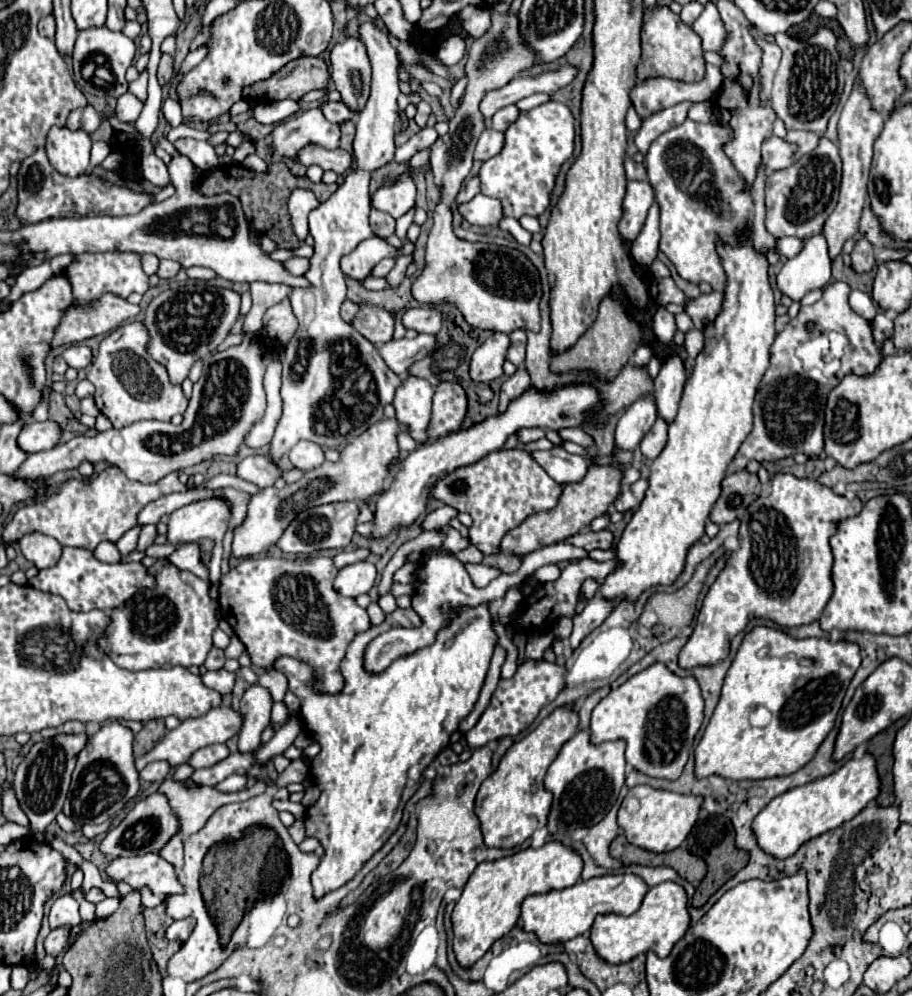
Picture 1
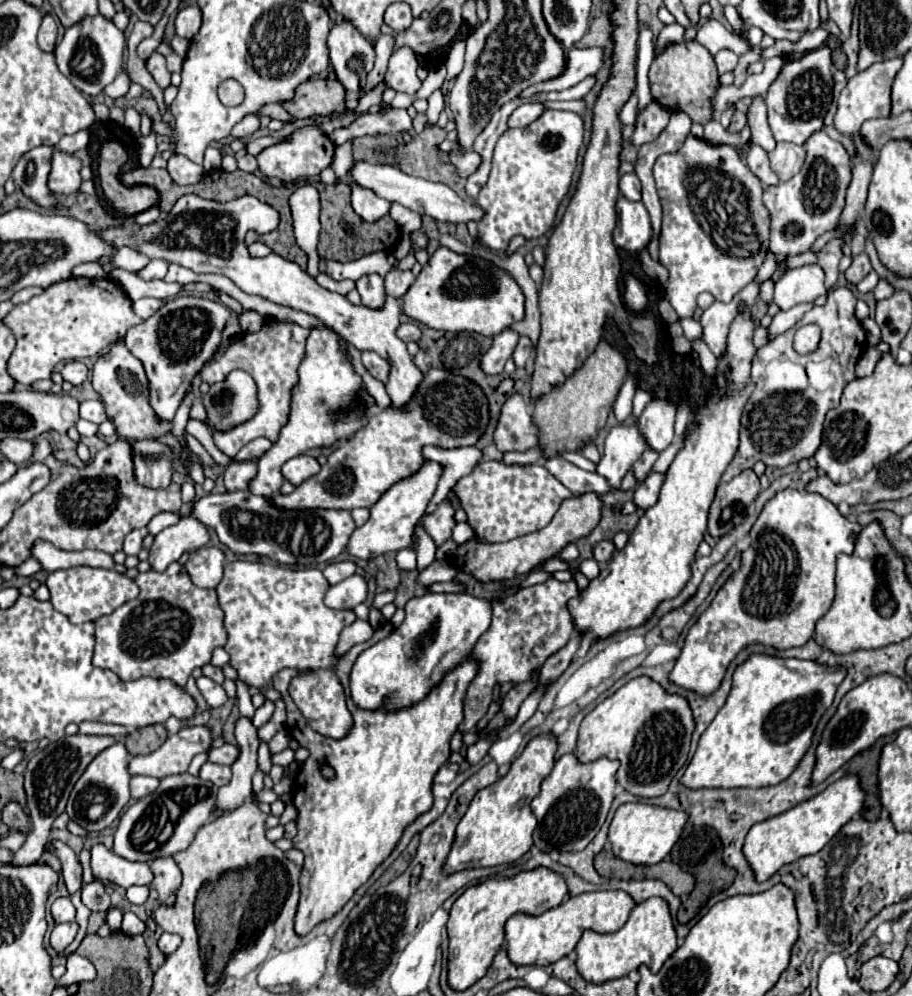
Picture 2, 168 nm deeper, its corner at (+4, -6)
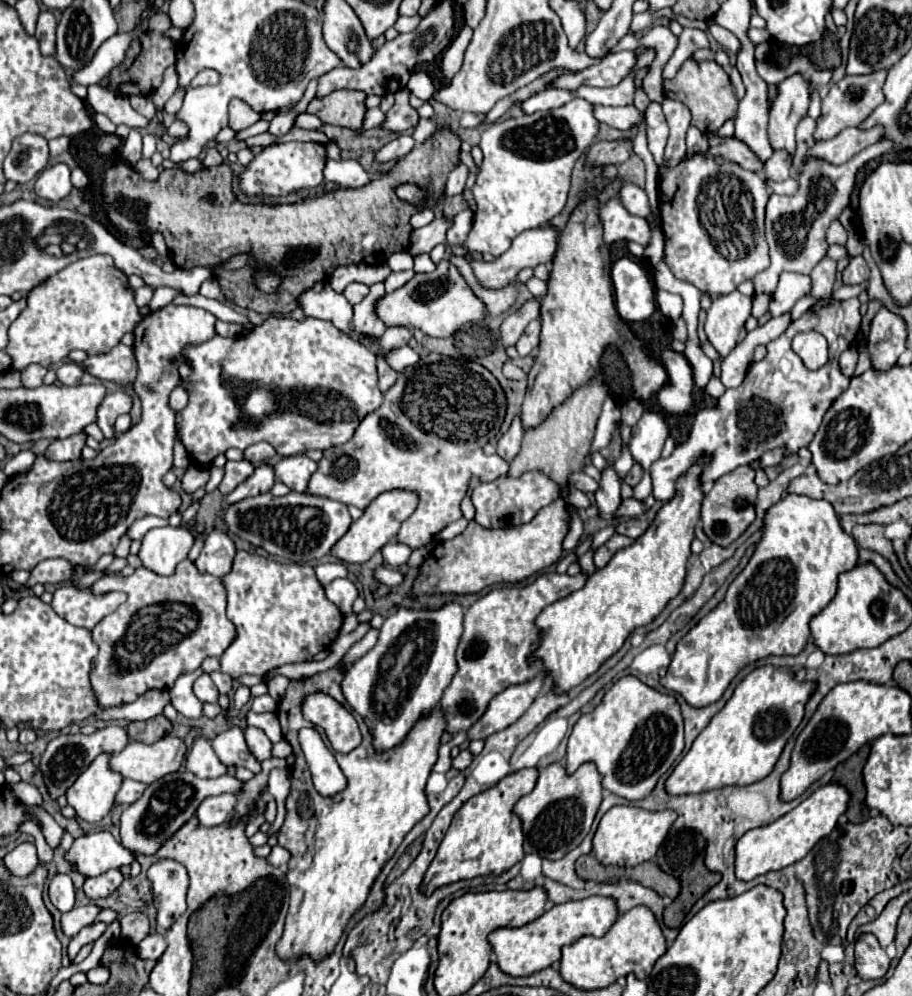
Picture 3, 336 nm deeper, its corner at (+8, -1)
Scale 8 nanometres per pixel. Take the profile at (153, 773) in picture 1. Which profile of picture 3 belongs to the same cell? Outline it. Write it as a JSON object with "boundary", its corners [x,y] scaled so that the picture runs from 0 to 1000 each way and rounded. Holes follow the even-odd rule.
{"boundary":[[[137,782],[130,796],[128,796],[128,802],[126,802],[126,808],[144,808],[148,806],[159,794],[159,788],[152,786],[152,784],[146,784],[146,782]]]}

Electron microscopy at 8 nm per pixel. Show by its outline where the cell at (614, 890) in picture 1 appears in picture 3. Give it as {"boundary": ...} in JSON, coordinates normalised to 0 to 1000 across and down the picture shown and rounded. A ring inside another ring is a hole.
{"boundary":[[[644,901],[637,905],[622,905],[615,909],[606,909],[591,923],[569,931],[569,933],[543,933],[536,939],[536,947],[545,961],[545,969],[549,975],[563,981],[584,979],[611,967],[615,963],[615,951],[630,947],[641,939],[661,941],[677,923],[677,909],[668,901]]]}

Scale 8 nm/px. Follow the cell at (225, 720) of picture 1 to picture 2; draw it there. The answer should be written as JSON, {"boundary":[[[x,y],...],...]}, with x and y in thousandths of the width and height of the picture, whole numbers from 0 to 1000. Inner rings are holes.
{"boundary":[[[203,729],[194,737],[183,739],[177,751],[159,759],[141,761],[141,777],[157,777],[181,781],[188,777],[201,777],[207,771],[212,759],[229,755],[234,747],[234,735],[229,729]]]}

